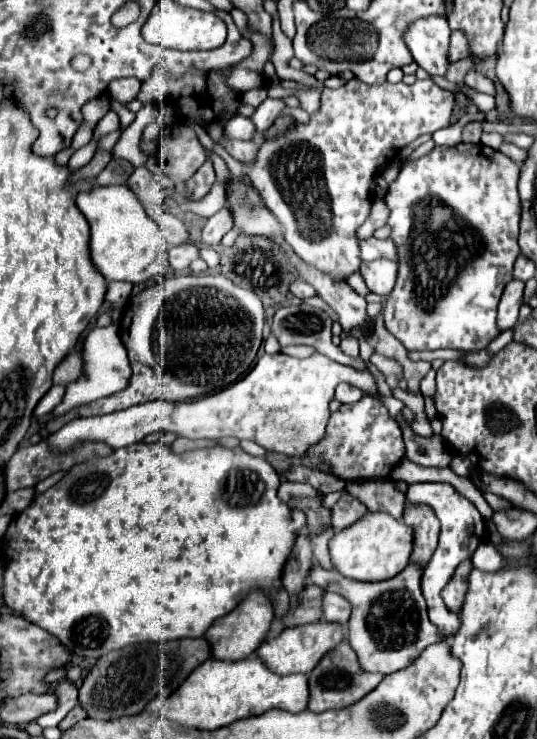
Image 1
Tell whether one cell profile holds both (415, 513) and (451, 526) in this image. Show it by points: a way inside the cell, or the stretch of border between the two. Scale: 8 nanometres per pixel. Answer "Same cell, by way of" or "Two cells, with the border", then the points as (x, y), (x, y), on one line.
Two cells, with the border (407, 501), (412, 502), (412, 504), (422, 503), (431, 506), (438, 517), (441, 531), (439, 531), (438, 547), (430, 561)

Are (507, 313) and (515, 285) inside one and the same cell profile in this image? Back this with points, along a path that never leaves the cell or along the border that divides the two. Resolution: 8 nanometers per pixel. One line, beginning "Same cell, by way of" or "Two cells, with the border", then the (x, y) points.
Same cell, by way of (502, 314)

